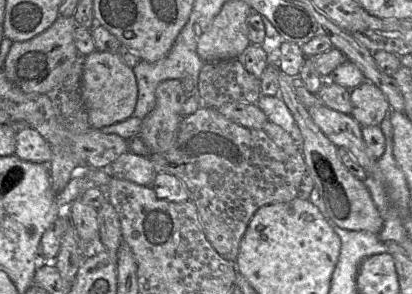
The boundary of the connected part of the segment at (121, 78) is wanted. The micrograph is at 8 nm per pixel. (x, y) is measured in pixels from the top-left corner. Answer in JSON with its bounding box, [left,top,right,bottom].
[81,50,138,130]

